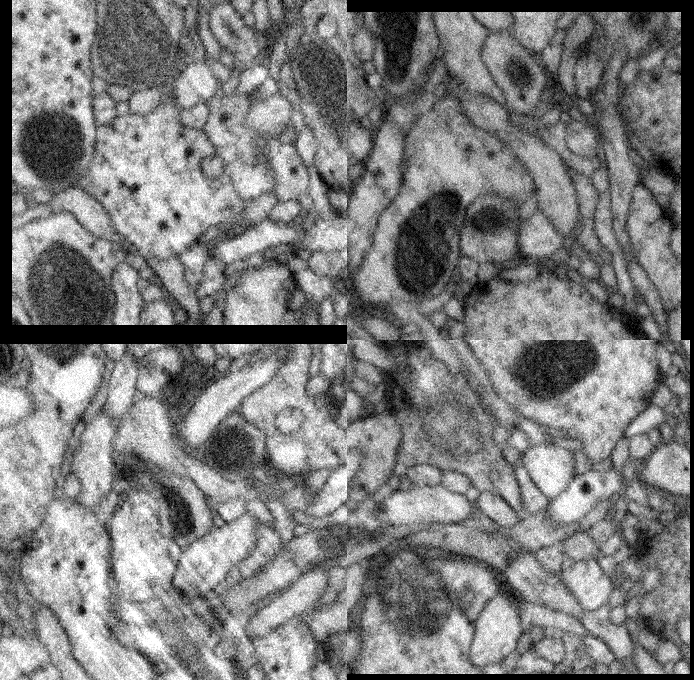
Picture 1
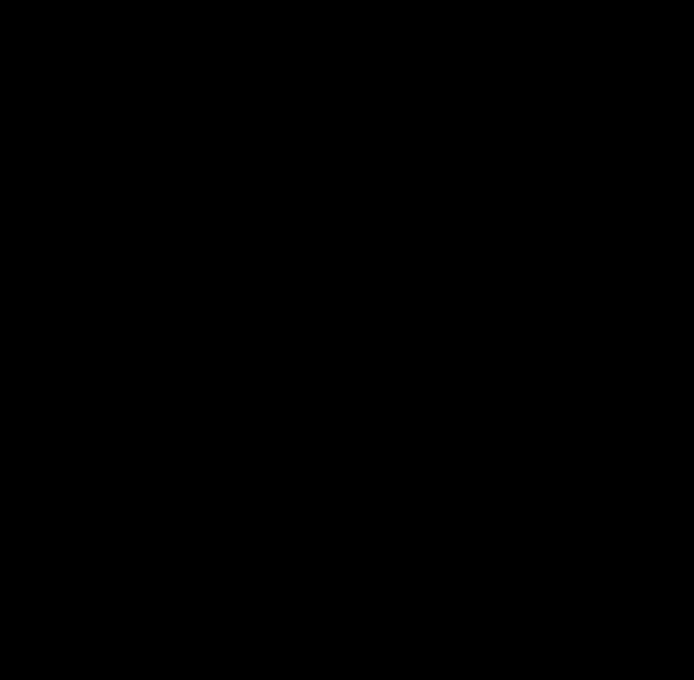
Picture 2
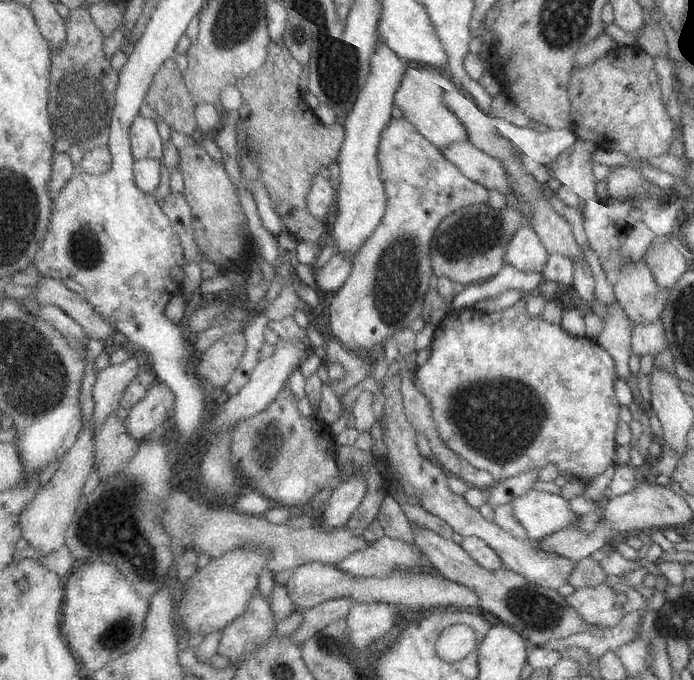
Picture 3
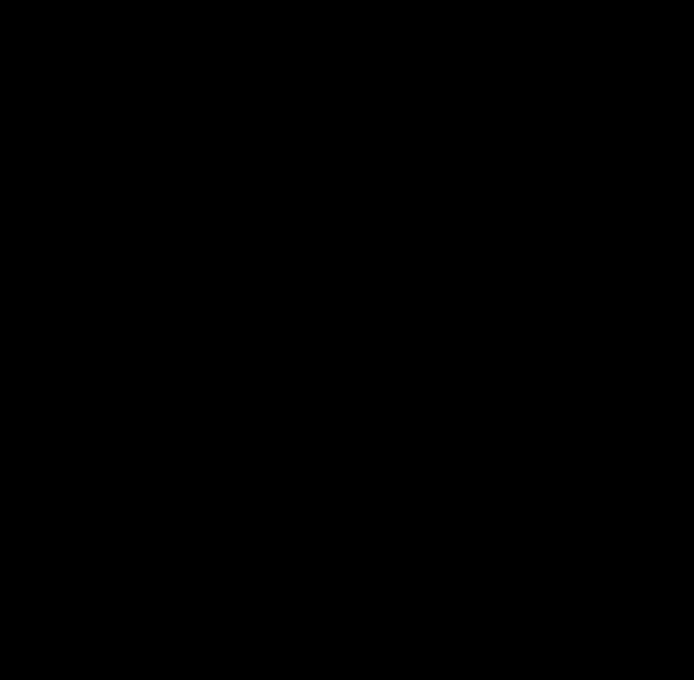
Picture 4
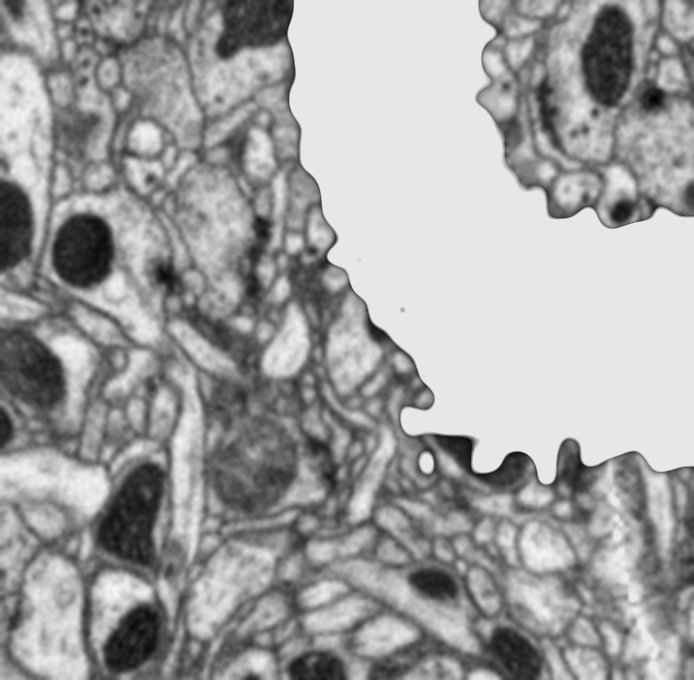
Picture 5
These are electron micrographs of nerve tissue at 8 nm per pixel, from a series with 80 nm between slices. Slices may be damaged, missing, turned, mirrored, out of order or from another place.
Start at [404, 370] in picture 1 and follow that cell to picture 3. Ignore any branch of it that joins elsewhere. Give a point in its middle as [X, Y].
[420, 481]

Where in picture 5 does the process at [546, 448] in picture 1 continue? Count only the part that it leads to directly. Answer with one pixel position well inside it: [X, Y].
[541, 548]

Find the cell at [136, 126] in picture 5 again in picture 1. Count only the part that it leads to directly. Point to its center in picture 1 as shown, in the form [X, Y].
[197, 84]

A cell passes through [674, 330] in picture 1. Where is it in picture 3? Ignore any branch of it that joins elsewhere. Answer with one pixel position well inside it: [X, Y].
[673, 408]

